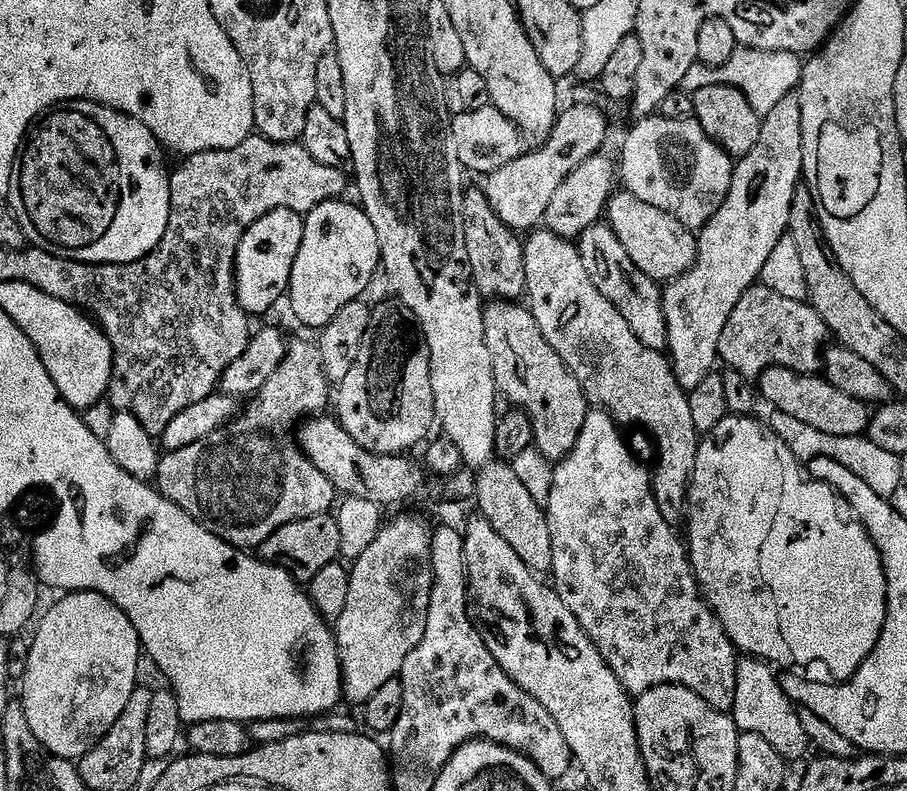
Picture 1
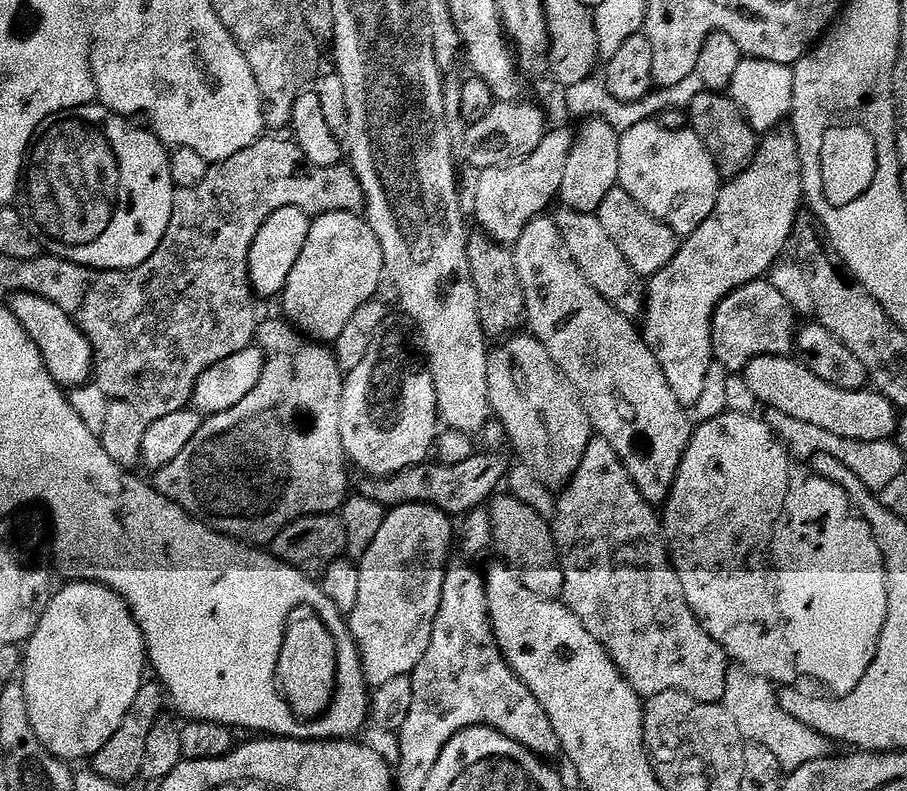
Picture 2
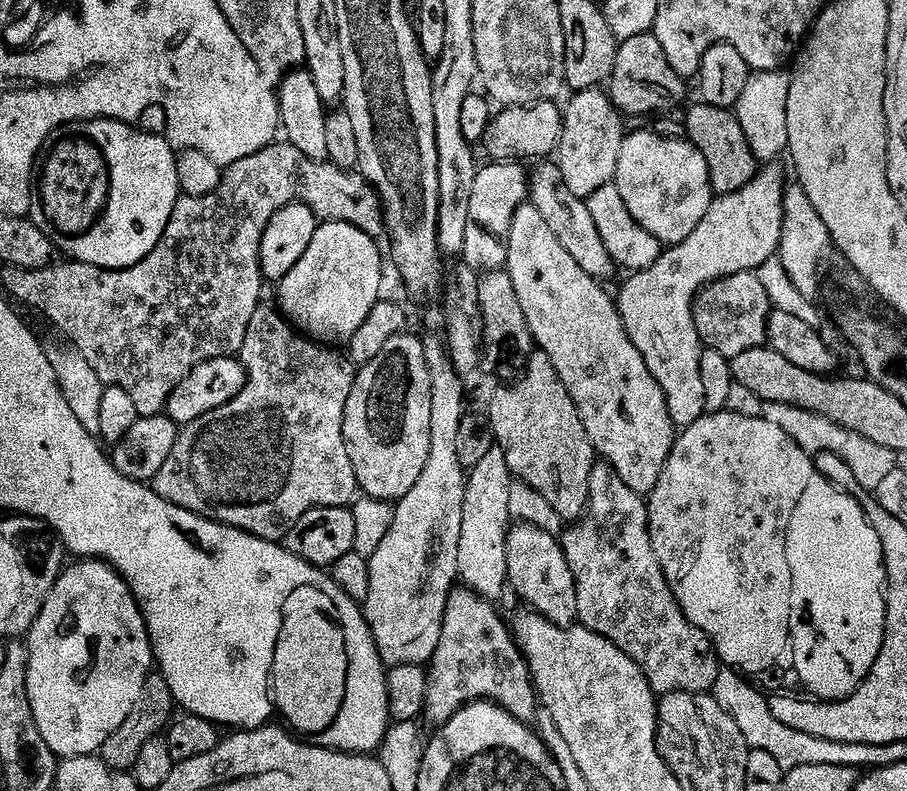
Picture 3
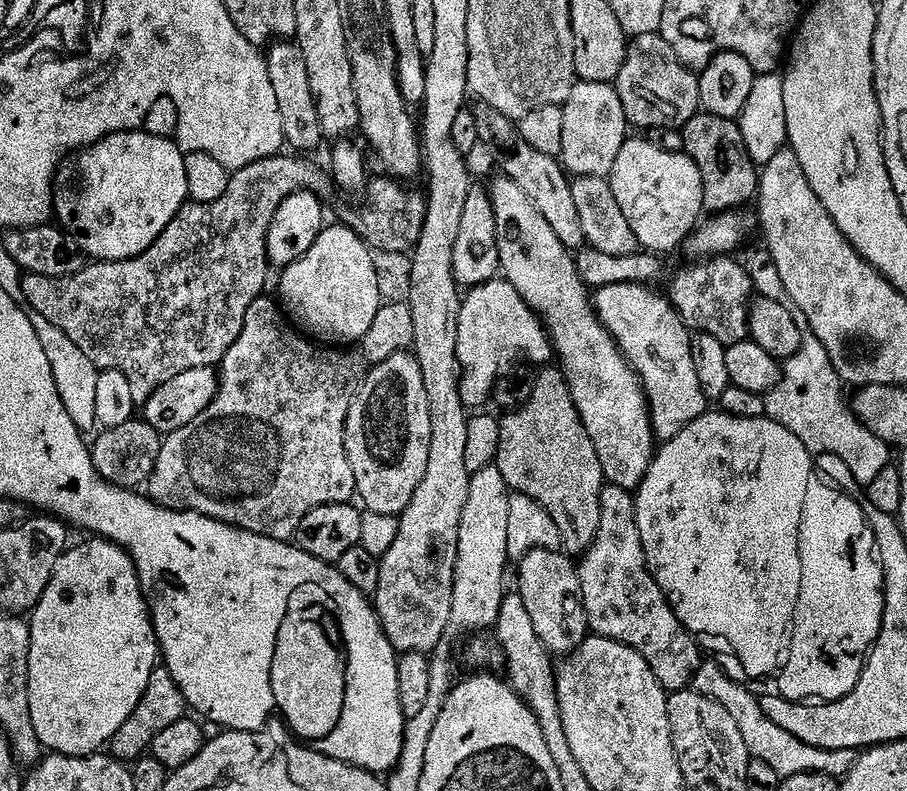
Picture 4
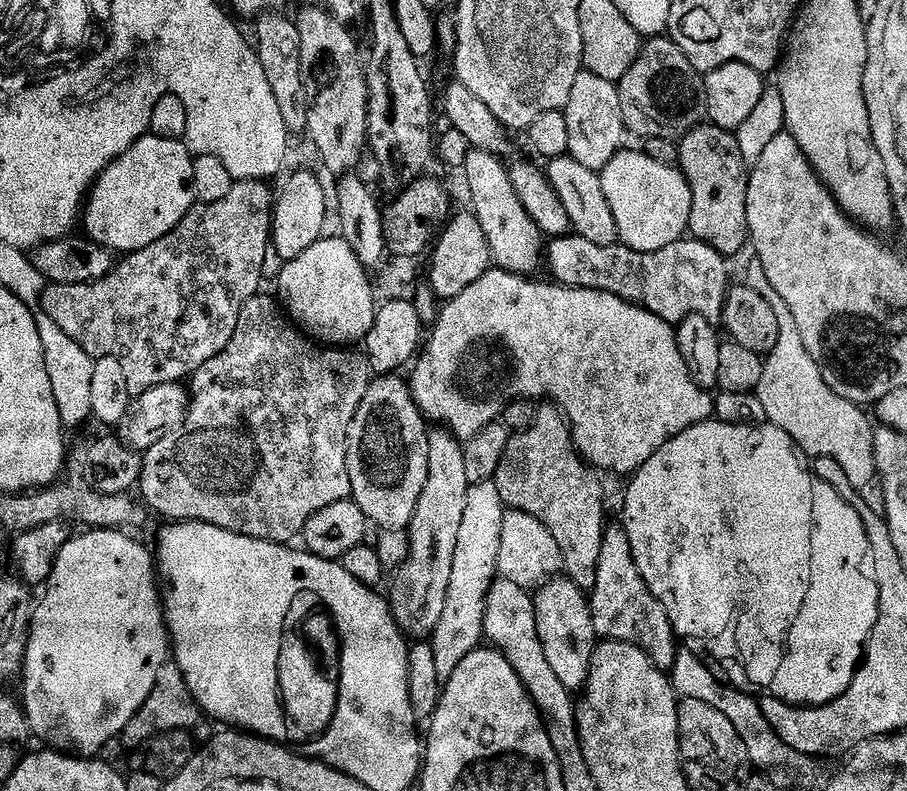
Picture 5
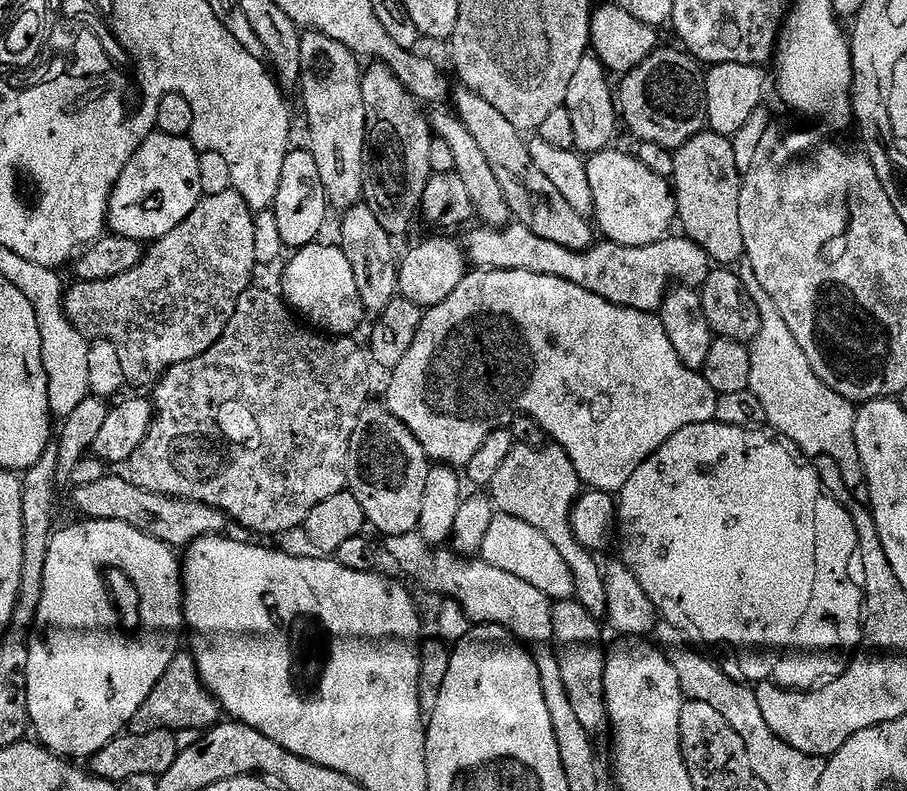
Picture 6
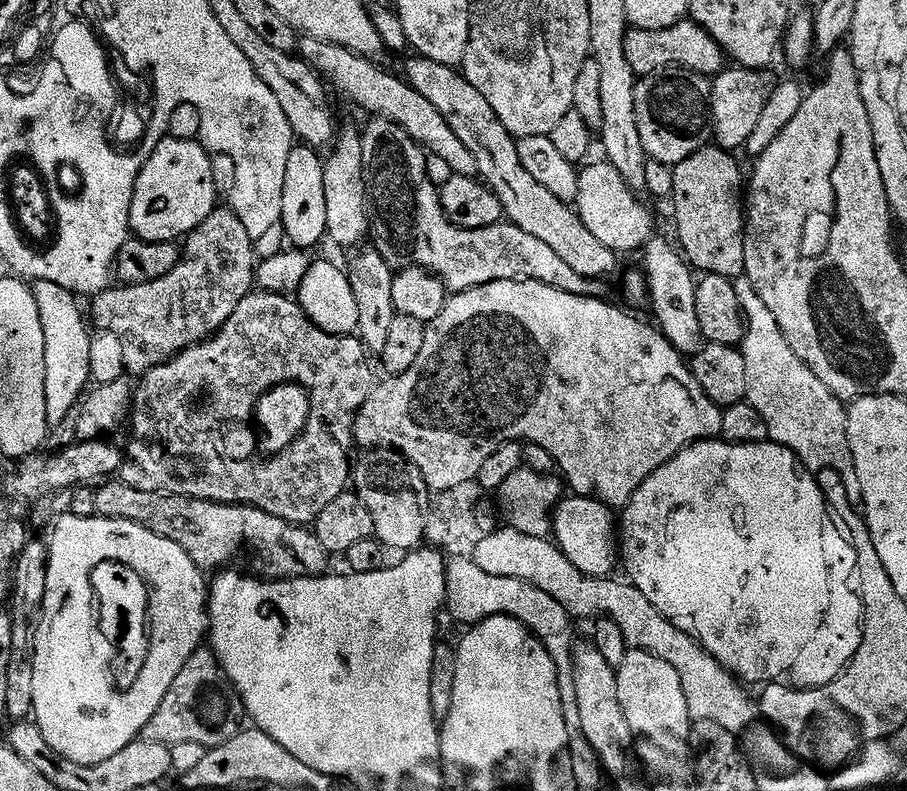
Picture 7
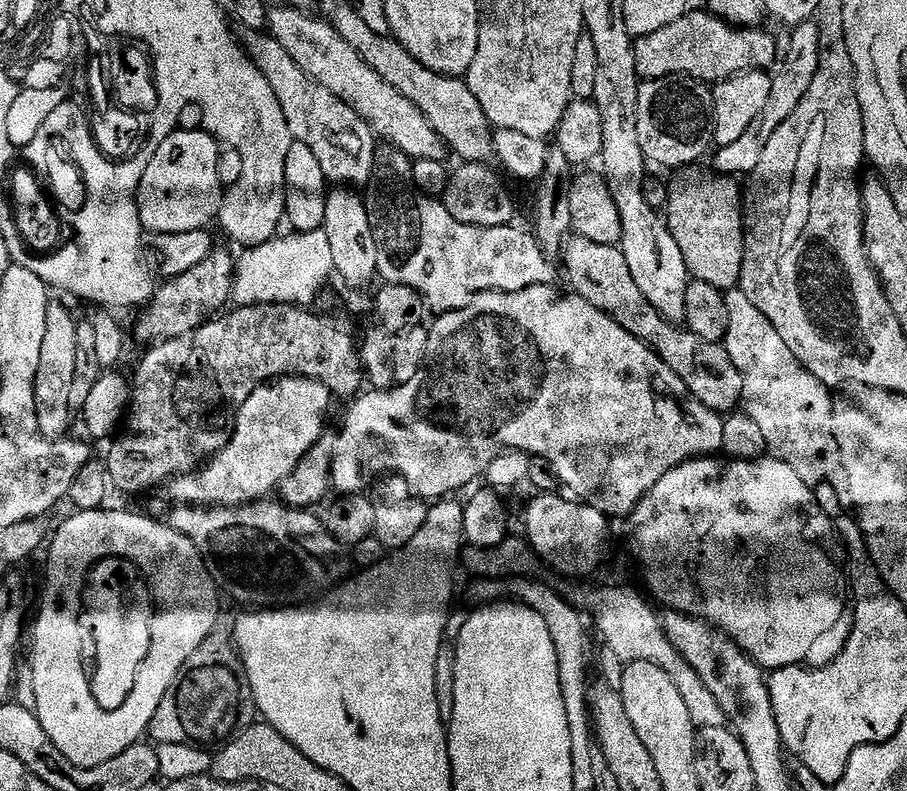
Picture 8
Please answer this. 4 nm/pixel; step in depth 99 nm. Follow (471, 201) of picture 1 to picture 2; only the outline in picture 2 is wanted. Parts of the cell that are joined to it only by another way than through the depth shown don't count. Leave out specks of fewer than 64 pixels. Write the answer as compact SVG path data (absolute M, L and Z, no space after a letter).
M482 230L473 231L468 237L467 257L470 258L470 272L479 298L479 320L487 337L504 338L519 331L525 323L525 294L518 278L516 258L505 245L496 243Z

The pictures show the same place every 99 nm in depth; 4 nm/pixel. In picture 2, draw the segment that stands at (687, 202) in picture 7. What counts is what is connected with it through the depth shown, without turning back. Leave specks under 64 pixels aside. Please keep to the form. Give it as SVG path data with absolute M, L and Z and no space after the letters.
M701 90L698 98L690 102L686 111L692 131L698 134L698 138L702 138L702 146L710 150L710 158L714 158L725 181L733 180L747 170L750 162L754 162L758 147L757 129L750 126L750 122L744 117L744 111L735 104L731 96L722 92Z

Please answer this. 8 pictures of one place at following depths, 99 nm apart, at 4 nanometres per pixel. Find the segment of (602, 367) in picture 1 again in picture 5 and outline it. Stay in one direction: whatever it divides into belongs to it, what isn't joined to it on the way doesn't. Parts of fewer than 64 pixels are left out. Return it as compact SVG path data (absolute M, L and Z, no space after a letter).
M473 151L466 158L462 175L468 183L468 196L472 199L470 210L478 218L478 223L482 225L482 234L486 234L486 242L492 251L492 259L497 269L506 272L515 272L517 274L536 274L539 268L542 268L542 257L546 252L546 237L544 233L538 230L534 218L526 214L526 206L518 198L514 191L514 182L510 182L510 174L505 161L499 156L489 152Z

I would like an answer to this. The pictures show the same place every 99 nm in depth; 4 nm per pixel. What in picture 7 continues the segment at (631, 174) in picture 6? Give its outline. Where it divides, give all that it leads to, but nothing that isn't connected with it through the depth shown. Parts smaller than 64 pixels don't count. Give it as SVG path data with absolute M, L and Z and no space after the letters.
M607 162L589 163L589 168L581 167L578 178L578 198L575 202L576 213L586 222L590 234L599 238L605 246L610 246L618 254L624 252L639 253L653 239L652 212L639 200L637 193Z

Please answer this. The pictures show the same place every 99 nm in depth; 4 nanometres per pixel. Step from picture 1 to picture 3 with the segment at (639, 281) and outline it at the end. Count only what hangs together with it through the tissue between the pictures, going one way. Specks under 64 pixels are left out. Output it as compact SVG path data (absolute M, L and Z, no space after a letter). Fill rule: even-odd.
M540 162L531 169L528 176L528 200L542 213L542 218L550 225L553 234L558 234L558 242L570 253L570 258L590 274L590 278L608 282L618 265L610 258L610 250L606 250L606 242L602 242L602 234L598 234L598 226L594 226L594 218L590 214L587 203L579 200L566 186L562 178L559 163ZM552 163L552 164L548 164ZM537 167L537 168L536 168Z

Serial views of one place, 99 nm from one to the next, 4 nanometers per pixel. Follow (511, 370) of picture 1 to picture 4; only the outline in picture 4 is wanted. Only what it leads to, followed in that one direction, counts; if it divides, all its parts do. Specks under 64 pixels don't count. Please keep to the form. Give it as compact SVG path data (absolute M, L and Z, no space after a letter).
M556 366L545 367L541 372L544 373L540 377L535 377L529 401L520 409L509 411L500 420L500 449L495 465L509 490L526 494L526 498L534 498L534 502L538 502L538 506L542 506L542 510L554 518L558 534L562 534L563 551L573 558L580 558L590 550L594 538L598 538L602 522L602 490L606 487L604 471L602 462L598 462L594 442L590 442L590 434L586 434L578 406L574 406L574 398L568 383L564 381L563 372Z

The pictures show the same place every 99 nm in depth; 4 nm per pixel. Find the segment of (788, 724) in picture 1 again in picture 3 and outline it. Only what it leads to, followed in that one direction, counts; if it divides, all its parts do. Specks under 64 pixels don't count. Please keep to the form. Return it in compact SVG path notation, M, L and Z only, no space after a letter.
M721 667L711 695L715 696L718 706L738 722L738 730L742 730L742 738L746 738L749 749L766 750L784 769L798 766L838 766L840 756L828 756L830 745L826 738L814 738L814 734L802 734L802 730L794 730L794 726L786 726L786 722L778 722L768 705L768 696L755 683L749 682L735 668Z

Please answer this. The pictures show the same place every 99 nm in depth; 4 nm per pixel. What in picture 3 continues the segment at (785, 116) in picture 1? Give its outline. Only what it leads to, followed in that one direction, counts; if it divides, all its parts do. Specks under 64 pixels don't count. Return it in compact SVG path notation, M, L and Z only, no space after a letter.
M768 162L757 171L755 178L746 182L742 190L734 190L734 194L716 196L710 210L698 226L694 226L694 234L682 242L665 247L661 251L658 262L641 272L633 272L628 281L620 288L620 296L615 297L616 309L624 323L626 334L630 334L630 342L638 346L638 354L646 358L646 366L650 366L650 374L662 386L666 394L666 406L670 410L670 418L677 429L683 430L698 422L706 414L706 398L702 394L702 370L700 359L705 347L700 341L698 330L694 326L692 305L696 302L696 294L705 284L712 284L727 276L739 272L751 272L765 264L771 256L777 255L782 238L782 218L784 217L784 189L786 179L780 164Z

